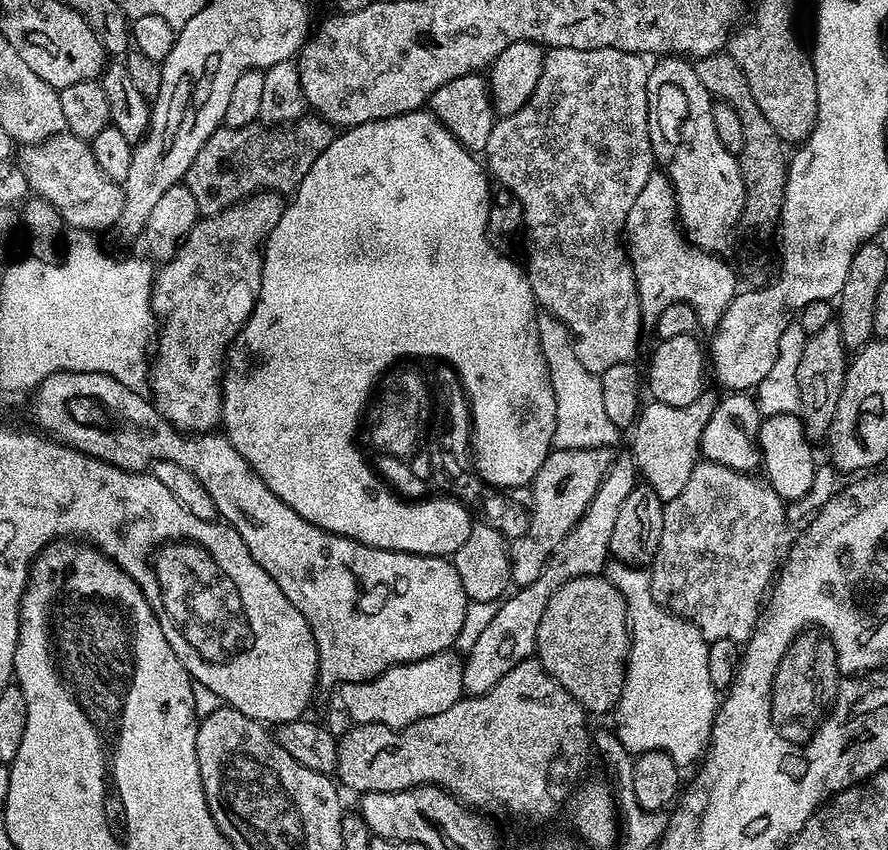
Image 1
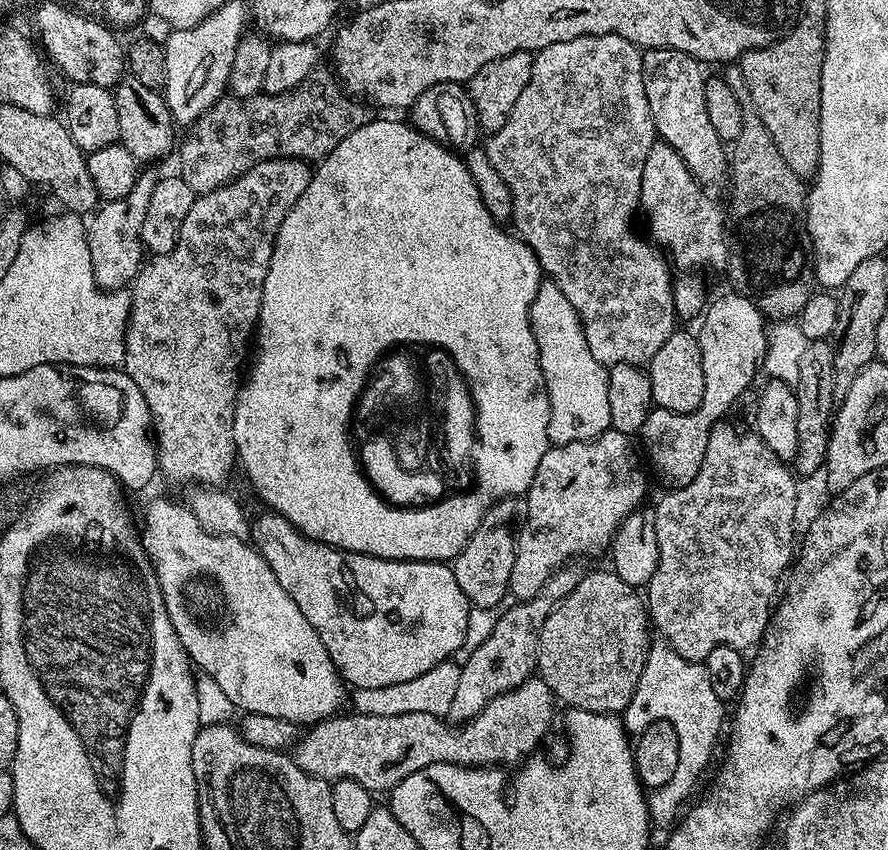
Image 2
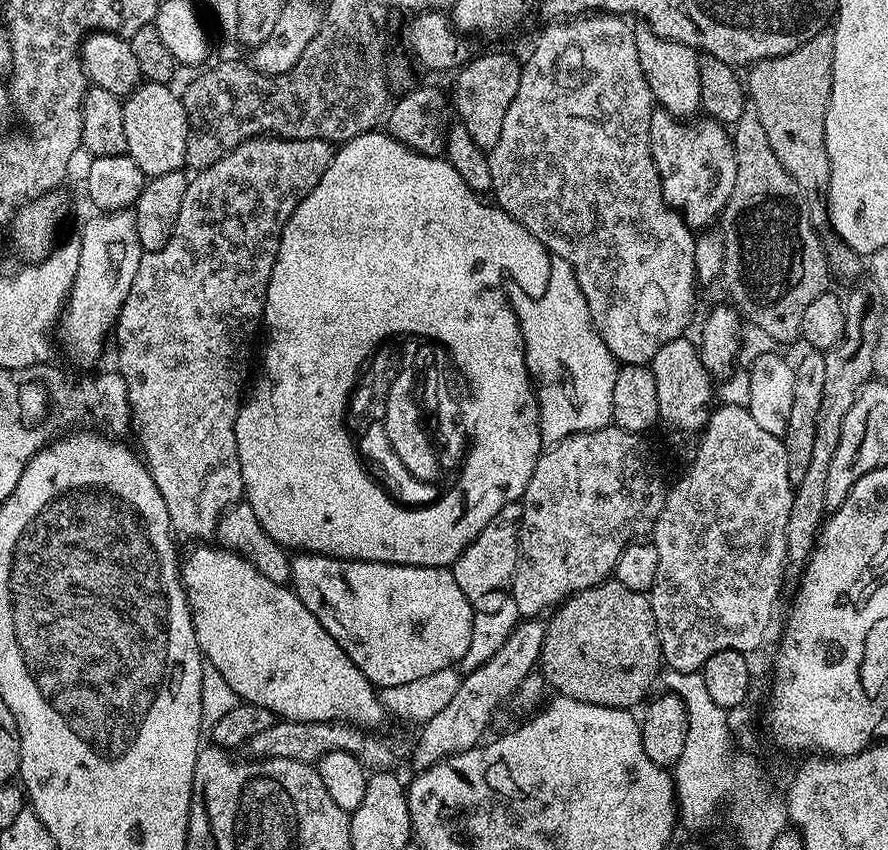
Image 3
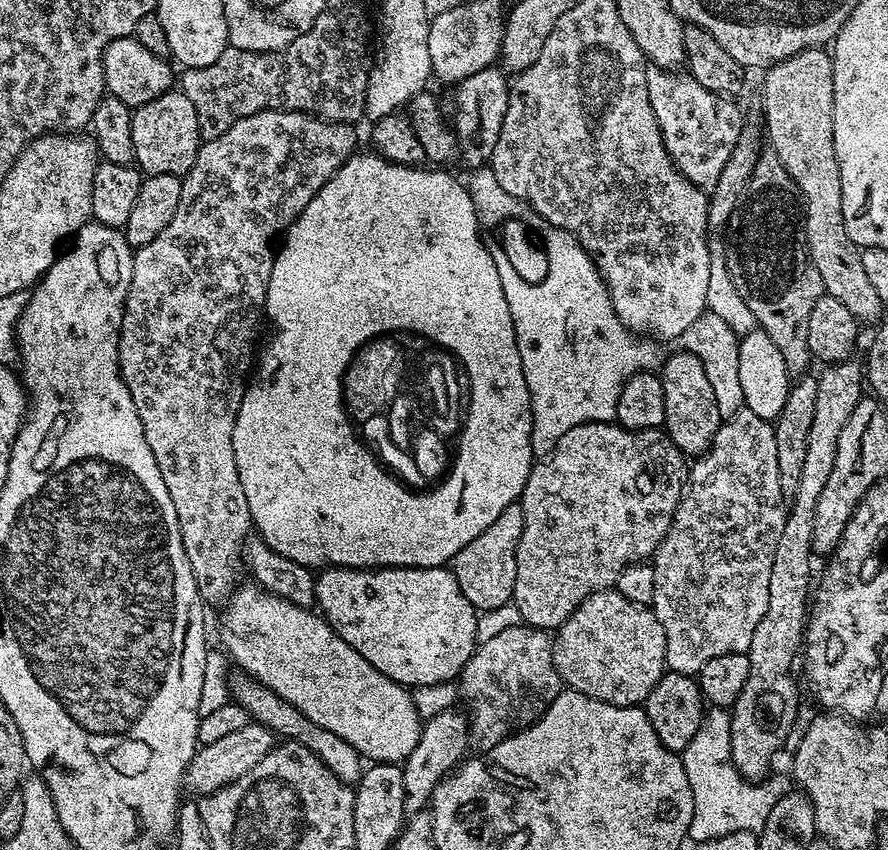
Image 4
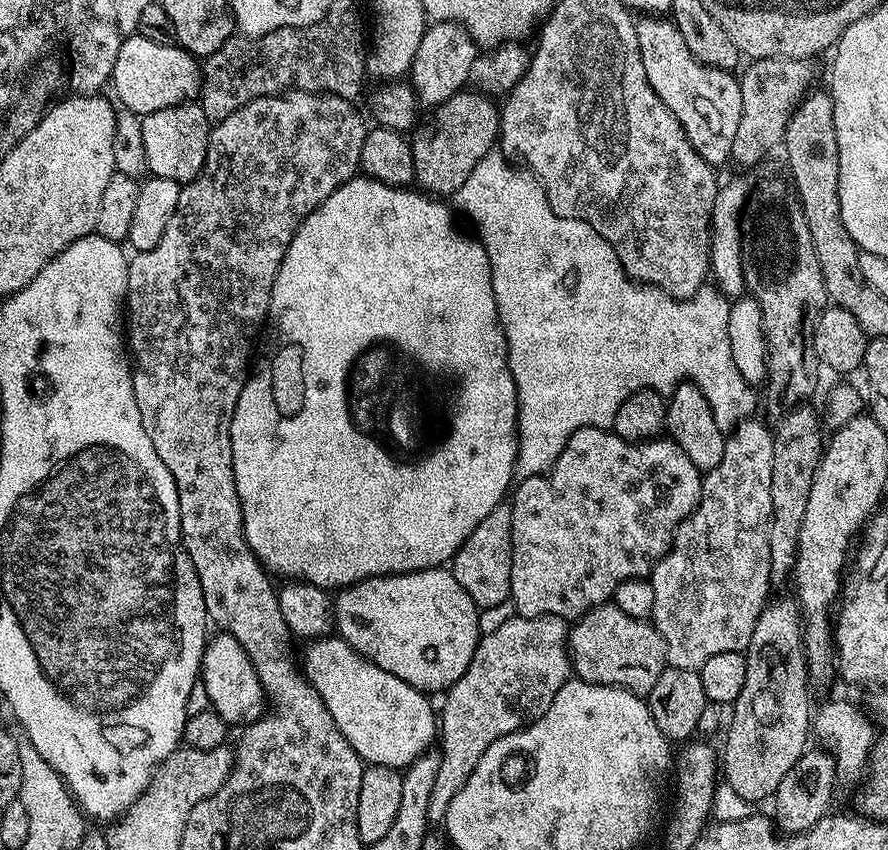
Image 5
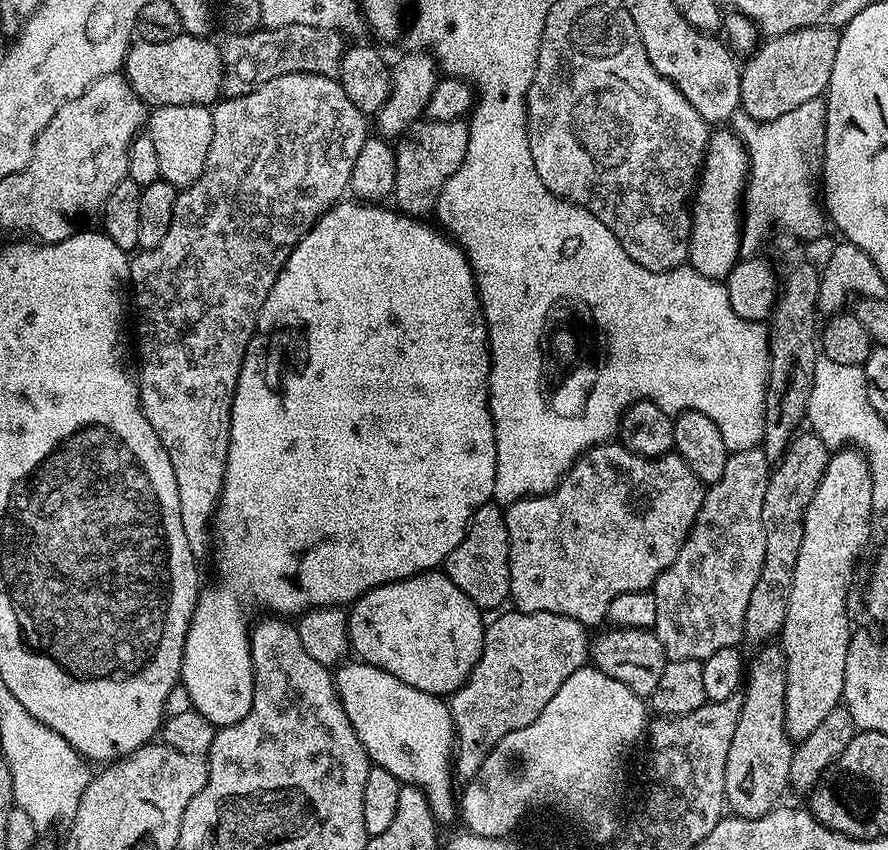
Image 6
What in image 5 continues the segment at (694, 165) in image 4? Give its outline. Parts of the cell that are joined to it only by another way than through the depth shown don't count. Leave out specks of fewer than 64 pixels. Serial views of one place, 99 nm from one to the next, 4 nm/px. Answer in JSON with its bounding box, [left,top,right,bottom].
[636,14,742,166]

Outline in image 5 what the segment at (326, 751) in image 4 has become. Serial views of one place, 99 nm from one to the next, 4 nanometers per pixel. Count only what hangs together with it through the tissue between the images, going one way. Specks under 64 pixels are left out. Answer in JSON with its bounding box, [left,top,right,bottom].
[199,634,266,726]

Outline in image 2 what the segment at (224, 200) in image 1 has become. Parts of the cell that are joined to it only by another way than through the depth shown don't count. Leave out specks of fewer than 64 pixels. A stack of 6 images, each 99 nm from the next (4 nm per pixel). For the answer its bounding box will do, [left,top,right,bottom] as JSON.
[178,68,370,194]

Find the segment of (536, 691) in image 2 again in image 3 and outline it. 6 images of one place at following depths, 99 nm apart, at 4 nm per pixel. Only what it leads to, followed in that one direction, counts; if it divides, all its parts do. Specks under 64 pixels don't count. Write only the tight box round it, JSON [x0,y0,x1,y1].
[246,719,396,770]

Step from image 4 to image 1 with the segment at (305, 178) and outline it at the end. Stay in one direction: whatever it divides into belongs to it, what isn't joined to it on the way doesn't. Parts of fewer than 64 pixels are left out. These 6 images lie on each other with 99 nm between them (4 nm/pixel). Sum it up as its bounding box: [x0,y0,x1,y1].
[150,192,286,434]

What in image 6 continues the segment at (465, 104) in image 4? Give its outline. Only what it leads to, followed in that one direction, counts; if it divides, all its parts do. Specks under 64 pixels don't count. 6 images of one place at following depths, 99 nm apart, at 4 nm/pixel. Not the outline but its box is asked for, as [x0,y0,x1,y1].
[392,118,468,218]

